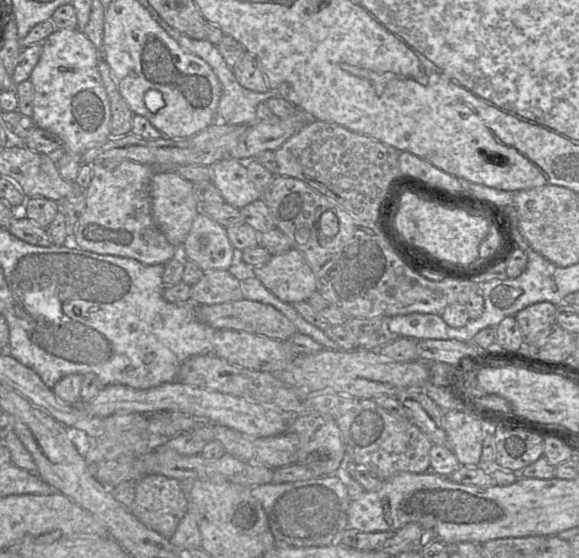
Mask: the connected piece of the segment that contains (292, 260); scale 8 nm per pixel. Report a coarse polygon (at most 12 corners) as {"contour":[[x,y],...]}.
{"contour":[[297,249],[253,268],[280,300],[306,301],[316,278]]}

